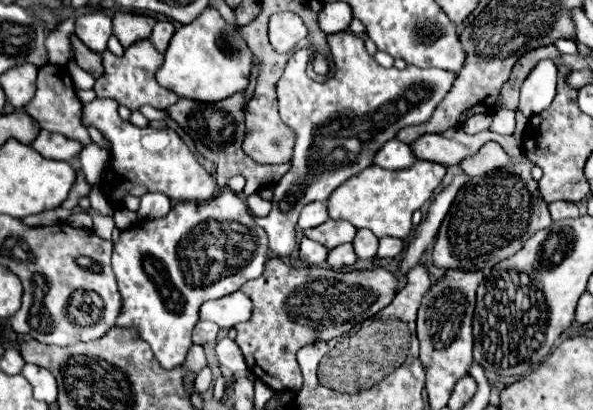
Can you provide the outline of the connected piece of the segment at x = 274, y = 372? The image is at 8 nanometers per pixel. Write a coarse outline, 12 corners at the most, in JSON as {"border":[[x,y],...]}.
{"border":[[268,258],[242,286],[248,370],[302,388],[296,352],[318,332],[290,310],[344,310],[344,332],[396,296],[388,270],[296,268]]}

